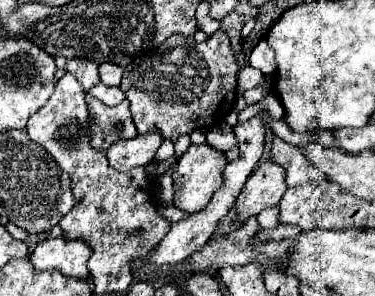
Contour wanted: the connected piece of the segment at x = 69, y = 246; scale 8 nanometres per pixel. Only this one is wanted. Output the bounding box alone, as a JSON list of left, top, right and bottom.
[30,236,92,280]

